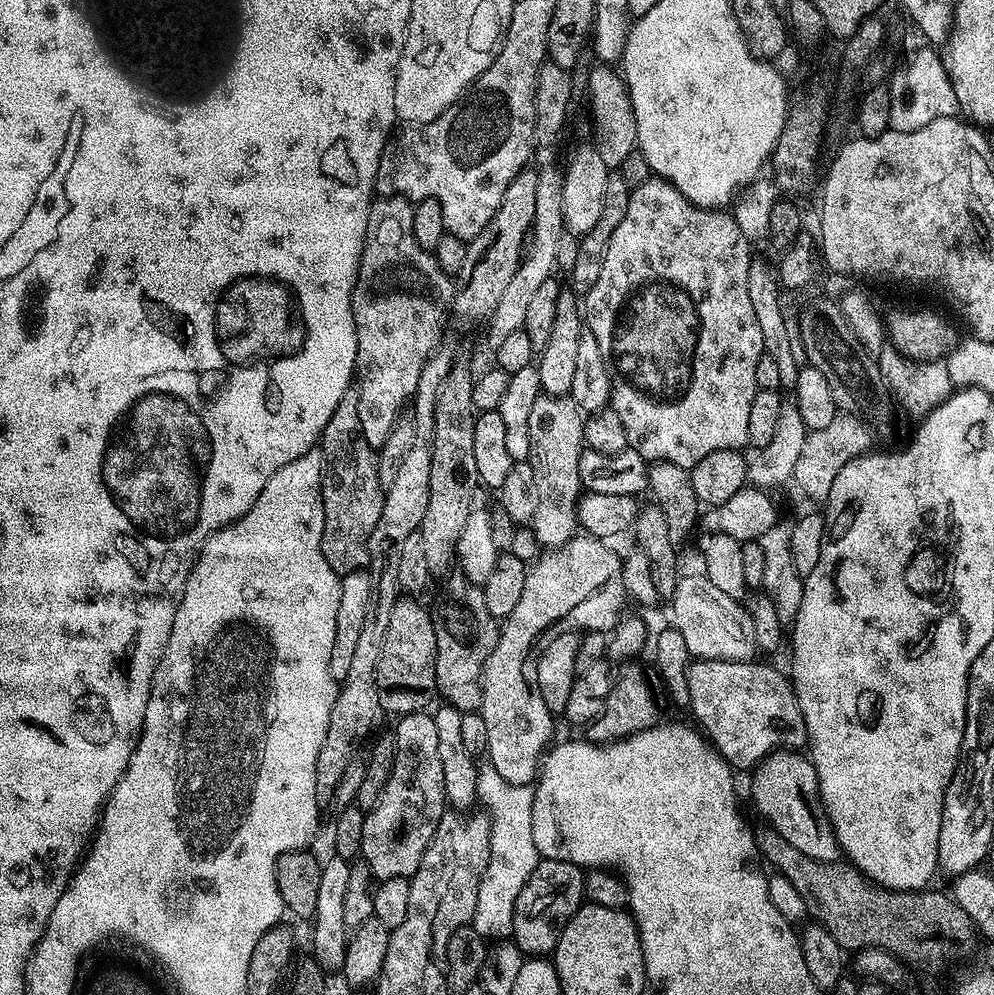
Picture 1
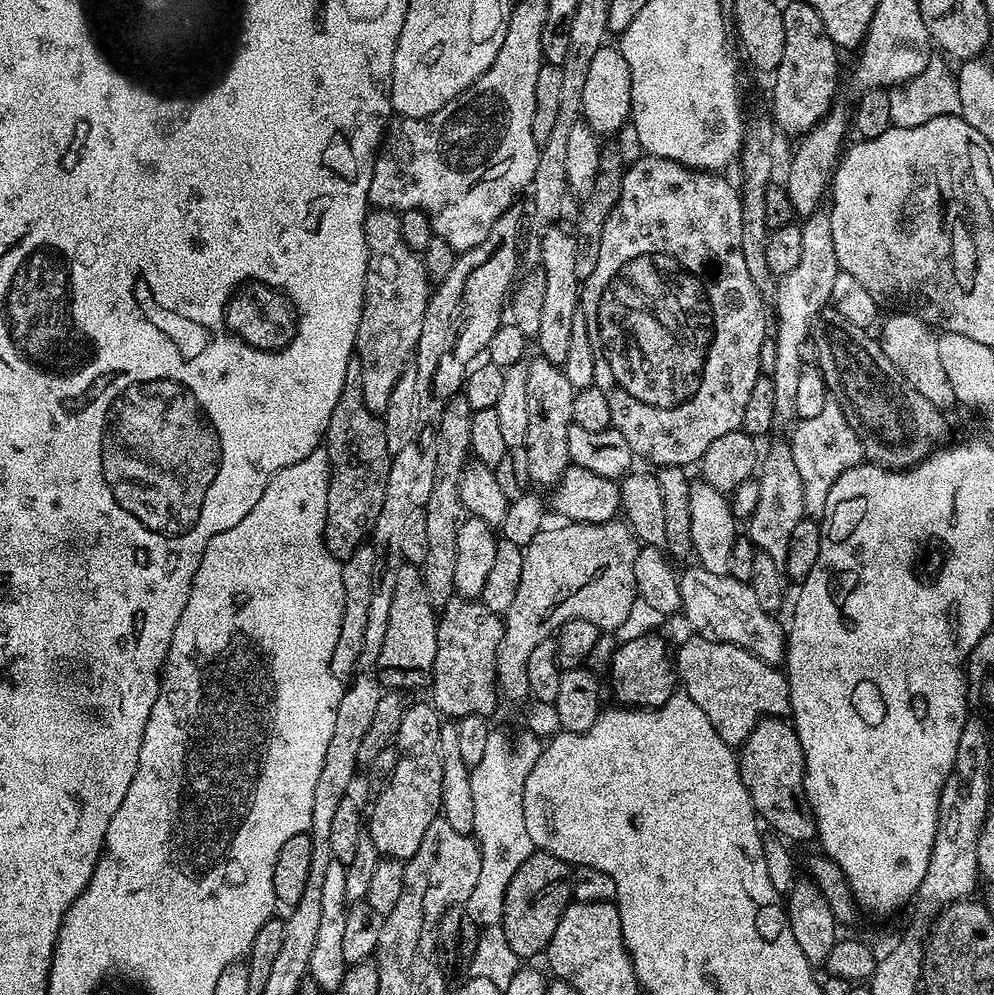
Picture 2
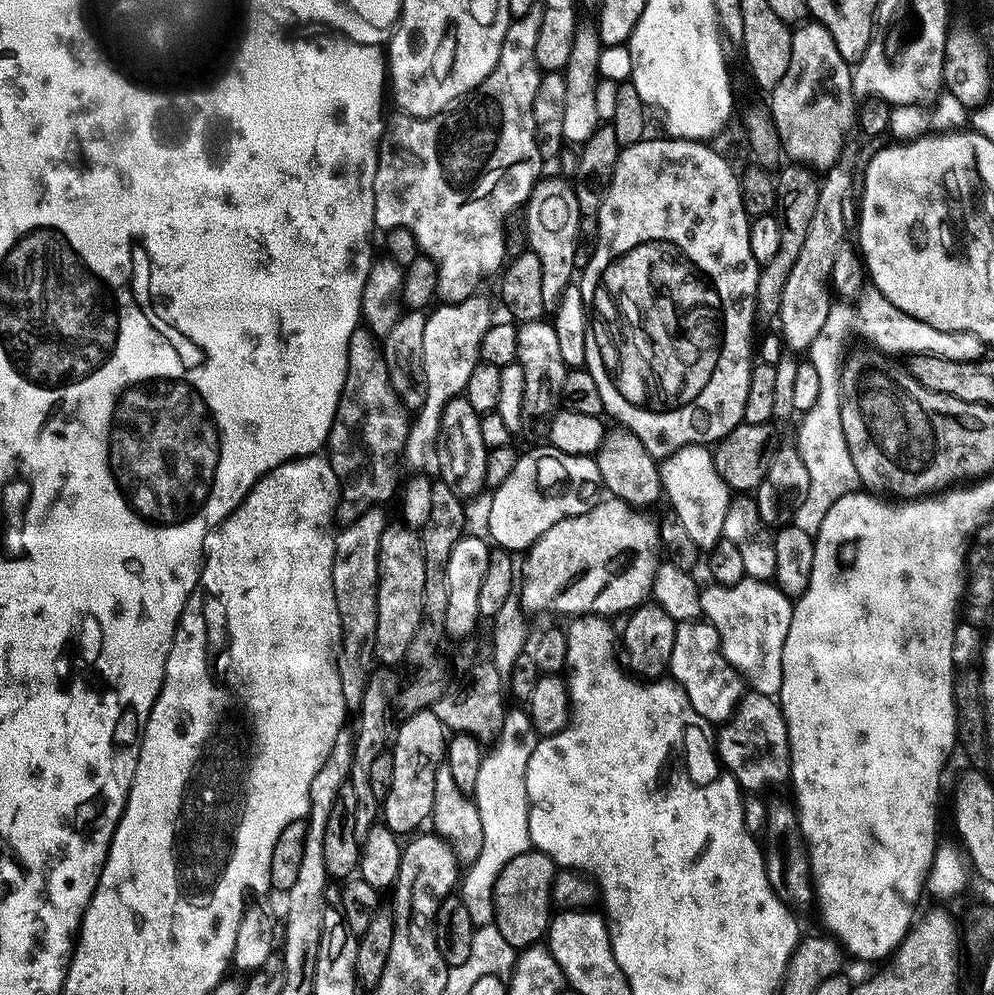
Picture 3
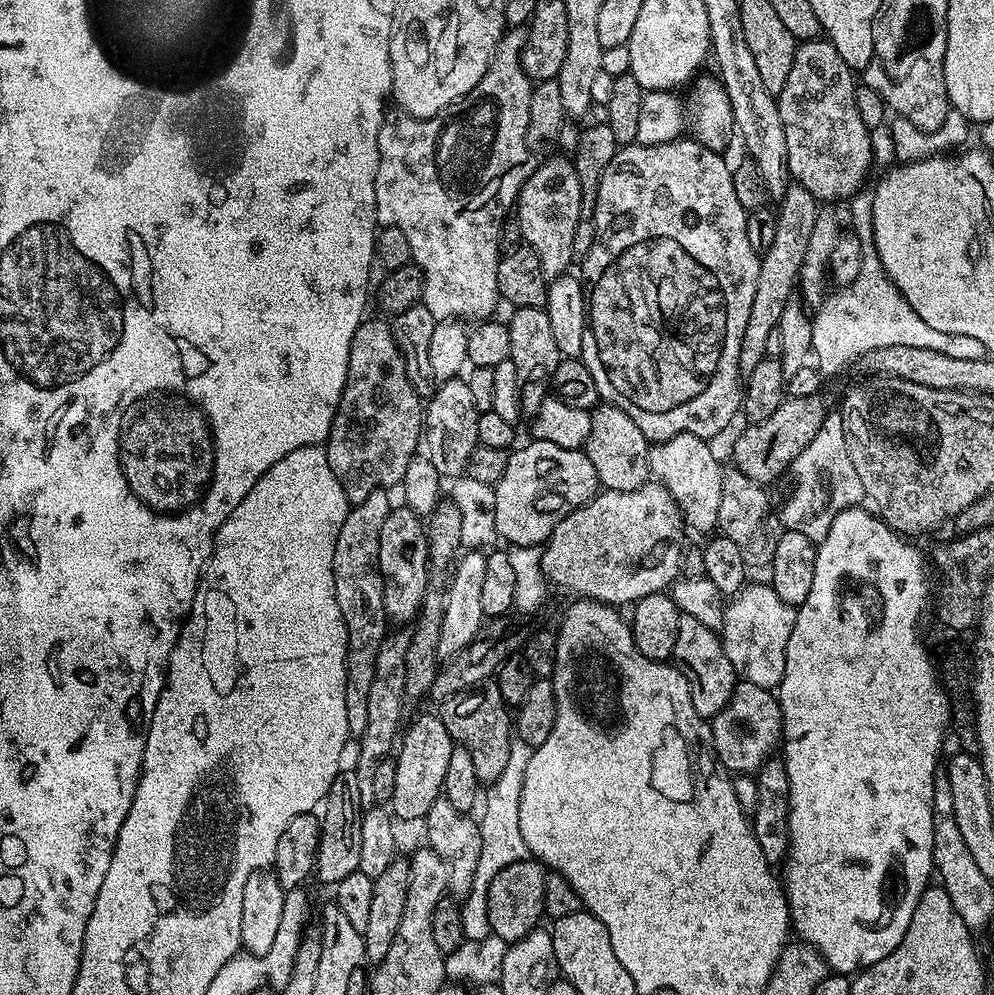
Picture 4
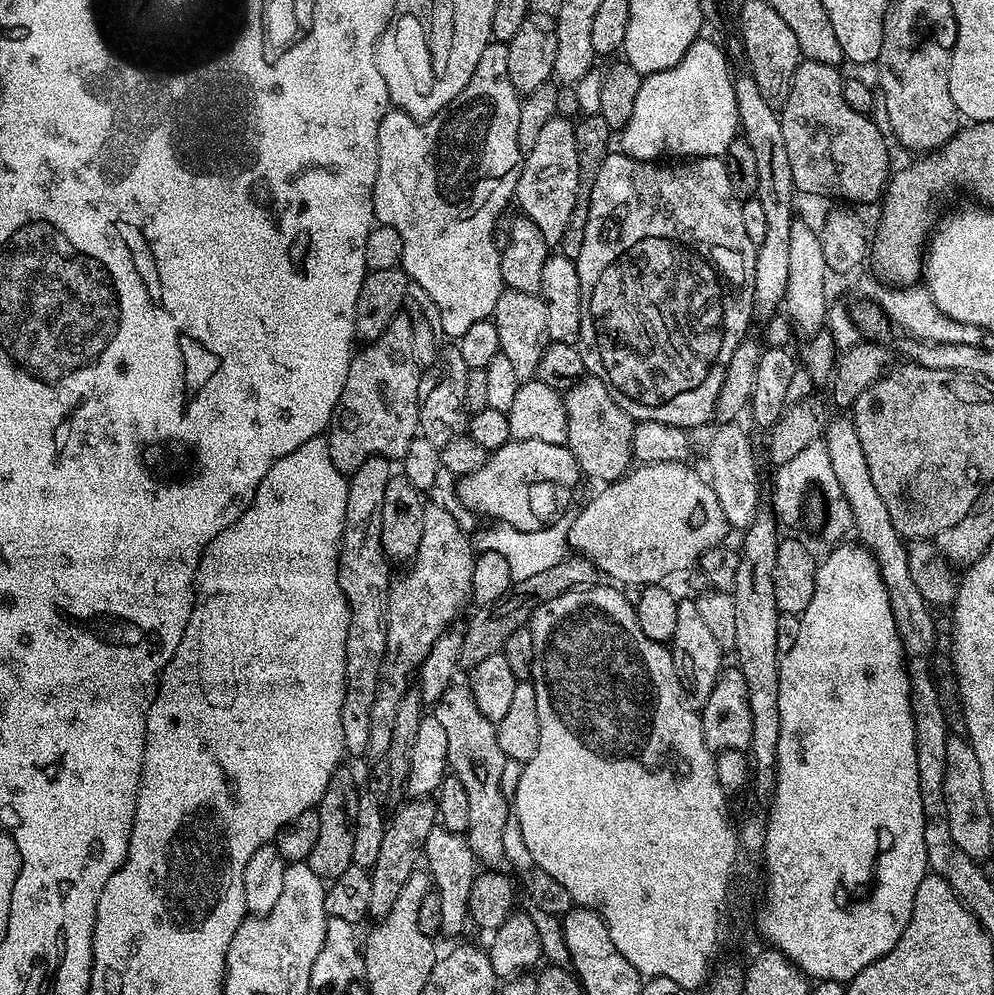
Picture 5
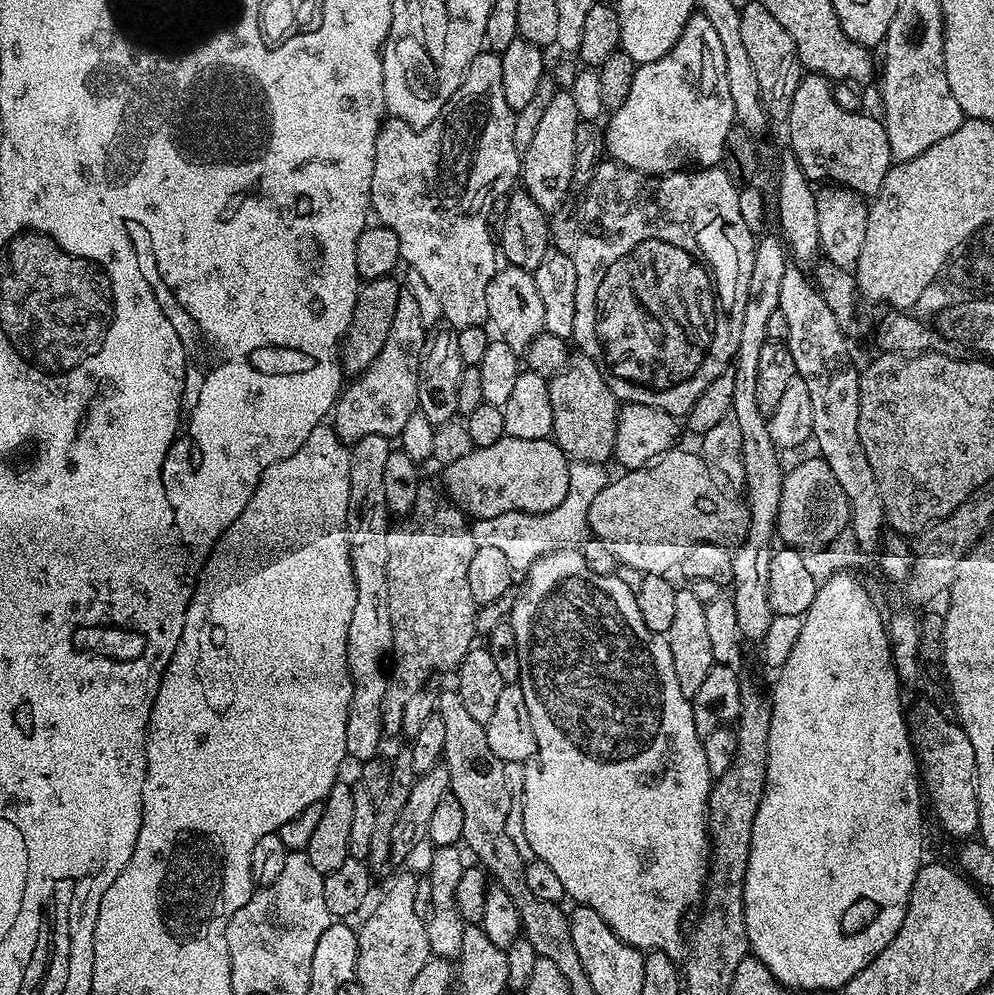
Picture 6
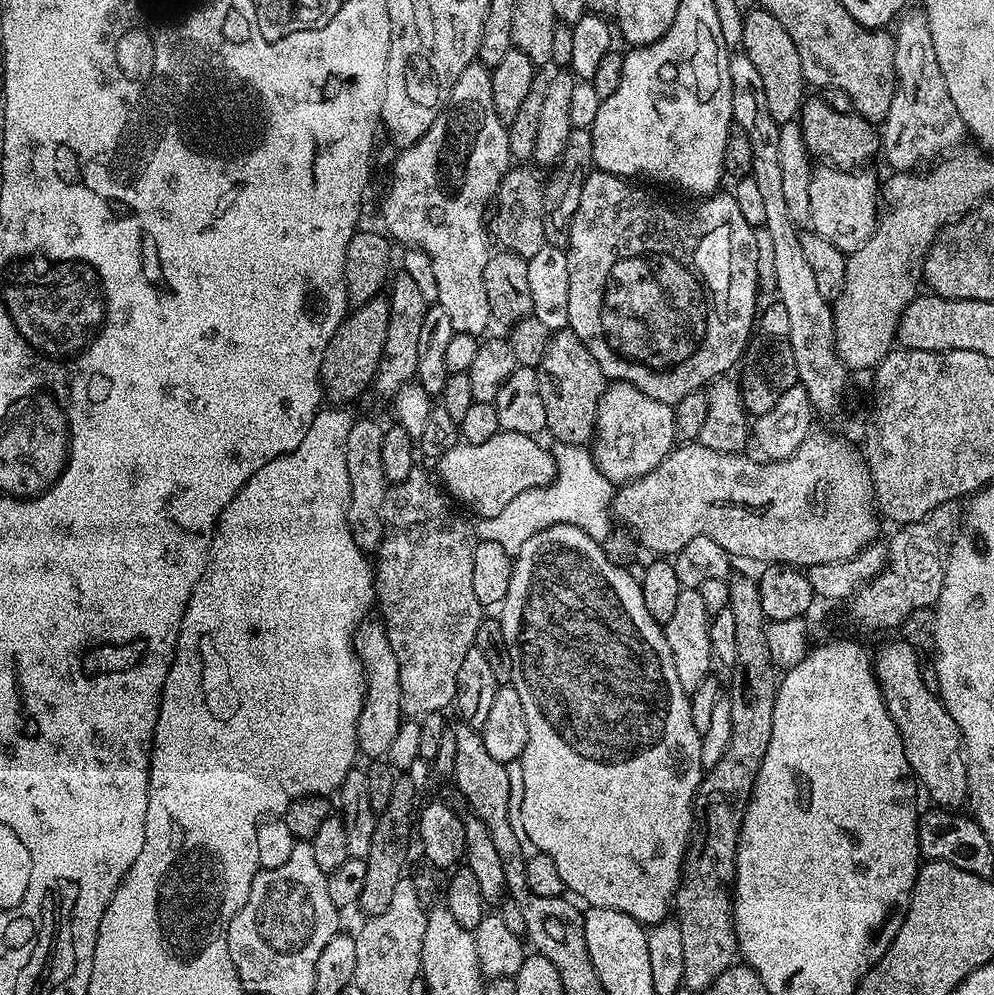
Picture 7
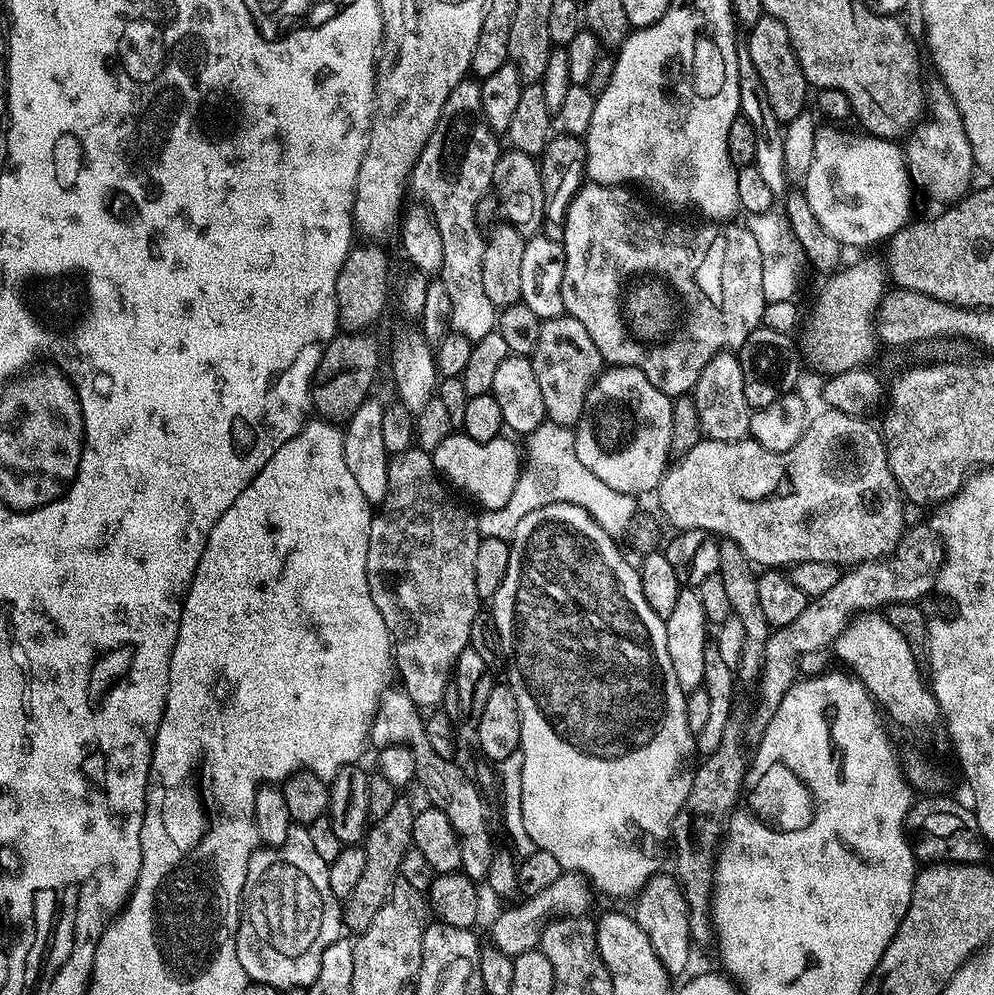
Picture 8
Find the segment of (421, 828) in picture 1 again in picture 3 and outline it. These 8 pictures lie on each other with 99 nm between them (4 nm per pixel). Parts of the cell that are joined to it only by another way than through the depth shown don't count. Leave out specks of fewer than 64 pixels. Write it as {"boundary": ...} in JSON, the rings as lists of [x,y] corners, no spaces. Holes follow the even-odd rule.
{"boundary":[[[430,710],[418,712],[400,725],[397,732],[395,729],[394,743],[390,748],[394,758],[394,774],[389,796],[382,802],[382,823],[391,832],[412,834],[423,820],[425,823],[432,815],[434,774],[438,774],[438,766],[446,760],[446,729]]]}

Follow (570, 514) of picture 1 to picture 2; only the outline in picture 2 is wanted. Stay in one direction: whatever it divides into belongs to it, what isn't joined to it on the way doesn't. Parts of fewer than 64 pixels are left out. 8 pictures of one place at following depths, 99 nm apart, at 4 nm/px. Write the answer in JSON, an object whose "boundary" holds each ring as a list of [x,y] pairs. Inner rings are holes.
{"boundary":[[[541,354],[534,355],[533,360],[527,361],[528,385],[530,386],[530,426],[526,426],[526,442],[524,447],[528,450],[528,475],[533,481],[540,484],[555,485],[563,476],[565,468],[569,467],[570,457],[568,454],[568,435],[570,426],[574,423],[574,398],[576,392],[570,386],[563,367],[550,362]]]}

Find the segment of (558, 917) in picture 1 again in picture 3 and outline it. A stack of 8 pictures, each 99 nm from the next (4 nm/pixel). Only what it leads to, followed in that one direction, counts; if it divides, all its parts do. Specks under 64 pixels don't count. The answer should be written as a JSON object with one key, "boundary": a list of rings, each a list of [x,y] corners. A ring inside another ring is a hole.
{"boundary":[[[535,850],[518,854],[518,858],[510,858],[510,862],[502,866],[492,895],[492,919],[514,949],[539,945],[547,937],[554,915],[552,887],[557,871],[558,865],[545,852]]]}

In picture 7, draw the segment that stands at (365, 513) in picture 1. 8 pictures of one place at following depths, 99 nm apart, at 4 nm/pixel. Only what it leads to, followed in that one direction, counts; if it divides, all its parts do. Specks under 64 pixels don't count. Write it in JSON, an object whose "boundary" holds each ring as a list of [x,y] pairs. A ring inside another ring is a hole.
{"boundary":[[[403,270],[397,271],[390,280],[387,289],[388,325],[386,326],[386,346],[380,359],[380,369],[376,372],[374,388],[388,398],[396,393],[416,376],[418,366],[418,338],[421,337],[422,322],[425,321],[429,308],[426,298],[422,298],[422,290],[418,290],[414,278]]]}

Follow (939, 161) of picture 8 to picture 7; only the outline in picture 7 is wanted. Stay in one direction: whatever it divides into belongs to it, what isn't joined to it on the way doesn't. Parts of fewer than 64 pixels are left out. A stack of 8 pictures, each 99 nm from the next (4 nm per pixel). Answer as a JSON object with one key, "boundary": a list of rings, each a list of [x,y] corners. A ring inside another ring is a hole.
{"boundary":[[[905,11],[895,25],[896,93],[888,116],[882,121],[882,156],[896,172],[915,169],[916,156],[939,157],[959,149],[966,140],[962,114],[958,114],[958,106],[954,106],[954,98],[950,98],[950,90],[946,90],[942,66],[938,66],[938,54],[934,54],[928,17],[923,11],[912,11]]]}

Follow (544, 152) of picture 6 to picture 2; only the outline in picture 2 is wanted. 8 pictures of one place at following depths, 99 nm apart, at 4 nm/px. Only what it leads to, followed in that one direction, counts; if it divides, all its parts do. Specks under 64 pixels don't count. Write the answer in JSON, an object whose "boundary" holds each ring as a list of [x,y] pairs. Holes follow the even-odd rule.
{"boundary":[[[552,226],[547,229],[544,241],[540,244],[542,252],[542,270],[546,274],[546,299],[542,306],[542,326],[538,337],[539,353],[550,362],[561,366],[566,362],[566,356],[570,354],[570,330],[574,330],[574,318],[582,304],[582,281],[576,274],[576,237],[571,231],[563,232],[562,229]]]}

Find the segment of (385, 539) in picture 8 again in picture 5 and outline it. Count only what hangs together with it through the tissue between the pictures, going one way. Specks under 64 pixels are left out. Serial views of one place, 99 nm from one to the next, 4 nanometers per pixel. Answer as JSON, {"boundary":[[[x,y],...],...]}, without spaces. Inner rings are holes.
{"boundary":[[[432,502],[427,505],[422,514],[422,542],[418,542],[418,550],[416,555],[412,557],[410,563],[407,565],[408,573],[405,574],[401,580],[393,579],[388,590],[388,633],[386,634],[386,642],[388,647],[384,654],[384,662],[380,670],[380,687],[376,690],[376,705],[372,707],[372,717],[370,718],[370,738],[368,739],[367,755],[372,758],[384,758],[388,755],[388,747],[390,746],[390,734],[392,733],[392,723],[396,717],[396,707],[399,706],[400,699],[403,698],[404,693],[410,687],[408,679],[417,675],[418,669],[428,656],[428,651],[438,642],[438,638],[443,632],[449,631],[453,627],[452,624],[456,620],[456,615],[463,610],[464,607],[469,607],[470,597],[472,595],[472,571],[474,570],[474,562],[476,556],[474,555],[474,544],[466,533],[459,528],[458,522],[455,520],[453,513],[449,511],[443,503]]]}

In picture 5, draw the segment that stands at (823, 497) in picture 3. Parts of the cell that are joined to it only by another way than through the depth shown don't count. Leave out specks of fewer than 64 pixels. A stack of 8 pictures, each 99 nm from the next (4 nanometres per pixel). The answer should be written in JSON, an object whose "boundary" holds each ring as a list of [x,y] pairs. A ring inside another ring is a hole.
{"boundary":[[[823,439],[816,440],[810,446],[806,446],[806,450],[802,450],[802,454],[798,454],[798,458],[779,465],[775,471],[776,489],[772,492],[770,508],[781,525],[792,524],[799,518],[800,507],[804,504],[804,495],[812,487],[816,487],[820,488],[821,494],[828,499],[828,513],[824,516],[824,529],[820,532],[821,538],[828,543],[828,546],[832,546],[843,541],[847,537],[844,536],[847,532],[853,531],[850,506],[846,502],[842,486],[838,484],[838,478],[834,476],[834,466],[830,466],[830,454],[826,450]]]}

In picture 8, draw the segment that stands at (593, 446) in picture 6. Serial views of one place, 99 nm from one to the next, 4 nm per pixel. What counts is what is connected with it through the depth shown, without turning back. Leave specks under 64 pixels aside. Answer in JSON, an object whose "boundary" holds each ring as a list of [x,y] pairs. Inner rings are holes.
{"boundary":[[[570,315],[555,316],[541,323],[538,330],[538,346],[534,346],[531,357],[534,378],[542,390],[542,402],[549,421],[574,426],[586,402],[586,394],[602,371],[598,346],[590,339],[586,326]]]}

